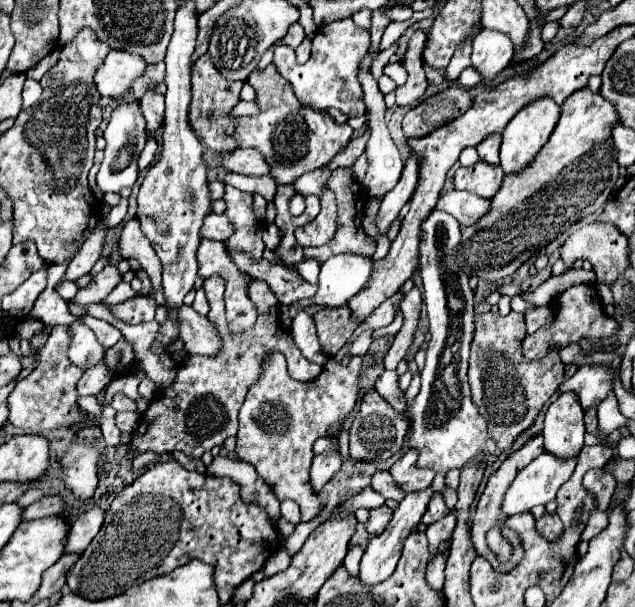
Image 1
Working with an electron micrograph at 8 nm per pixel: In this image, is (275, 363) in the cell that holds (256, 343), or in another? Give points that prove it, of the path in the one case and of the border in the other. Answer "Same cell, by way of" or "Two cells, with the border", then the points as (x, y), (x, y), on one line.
Two cells, with the border (248, 392), (250, 386), (260, 377), (262, 364), (265, 362), (267, 355), (272, 352), (280, 352), (286, 357), (288, 372), (294, 380), (310, 382)

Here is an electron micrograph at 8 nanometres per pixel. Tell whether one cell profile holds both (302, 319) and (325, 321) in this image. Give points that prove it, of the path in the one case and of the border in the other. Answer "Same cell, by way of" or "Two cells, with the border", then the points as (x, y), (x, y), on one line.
Two cells, with the border (313, 318), (317, 328), (317, 335), (322, 350), (324, 350), (324, 352), (329, 357)

